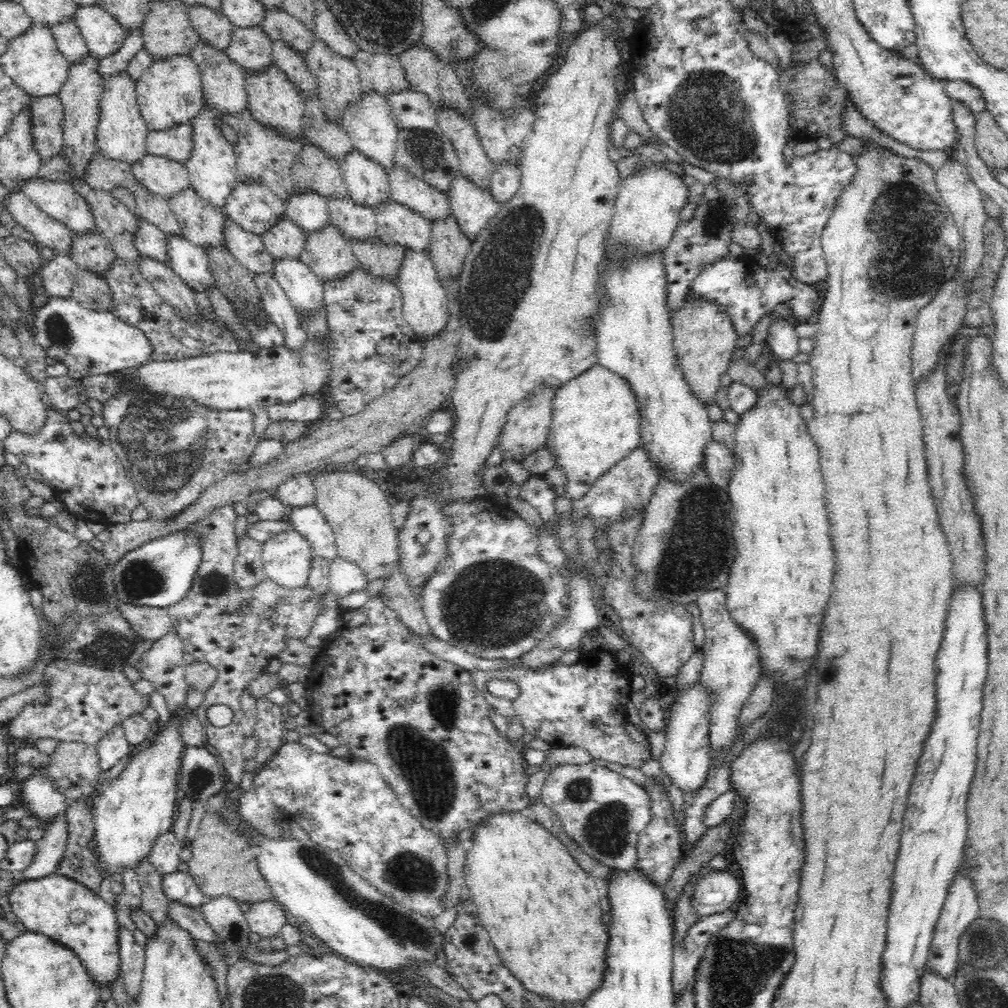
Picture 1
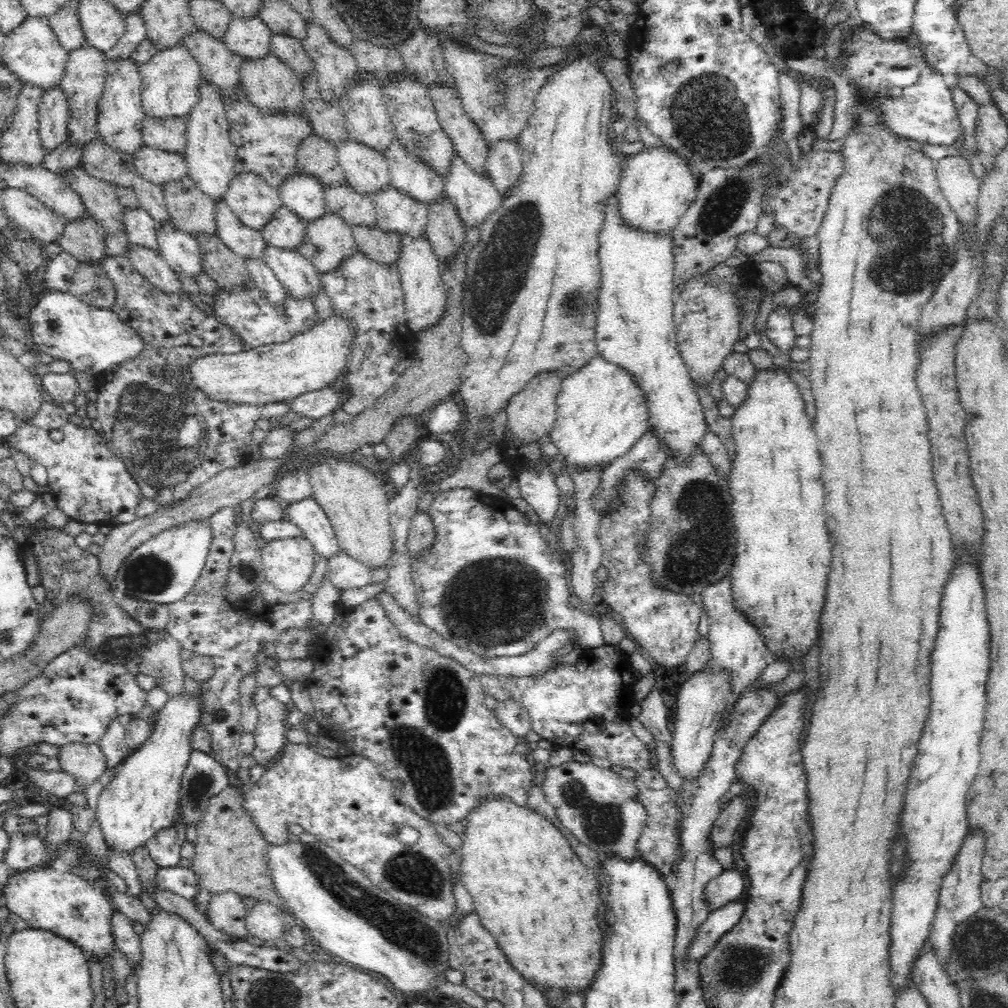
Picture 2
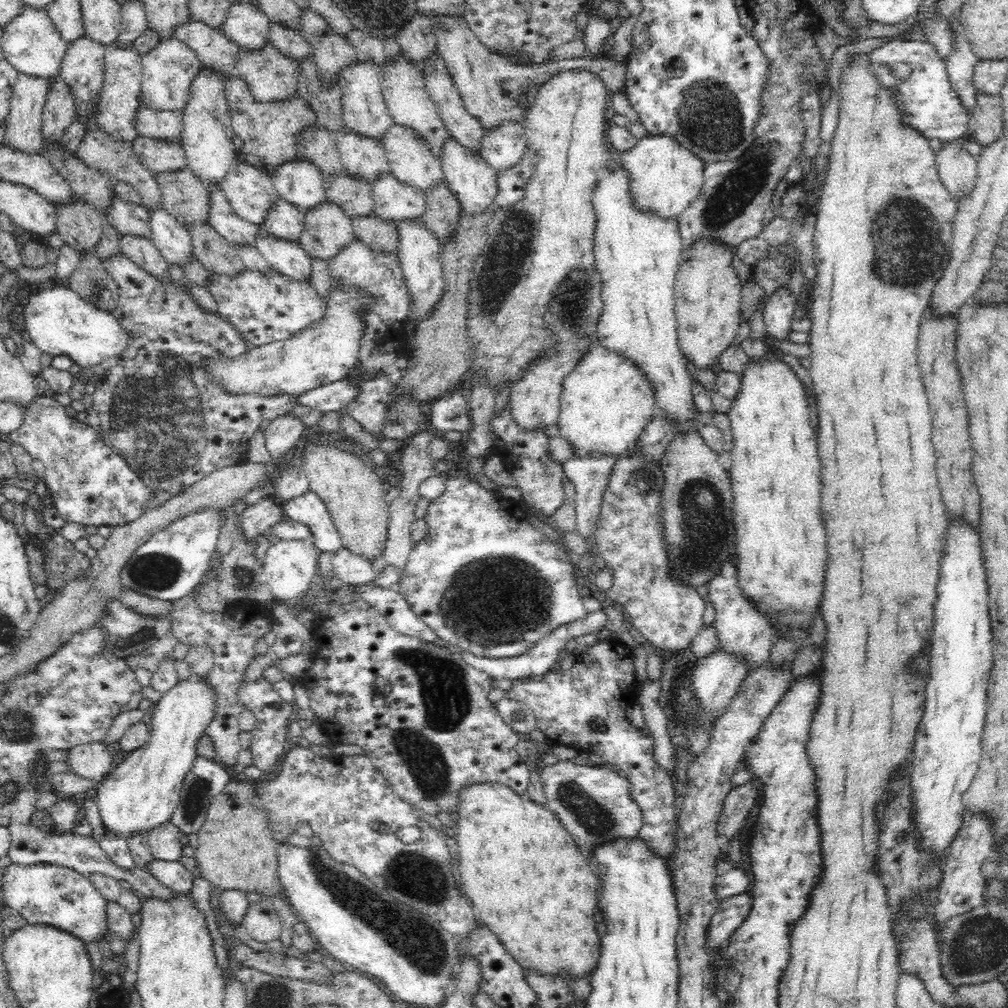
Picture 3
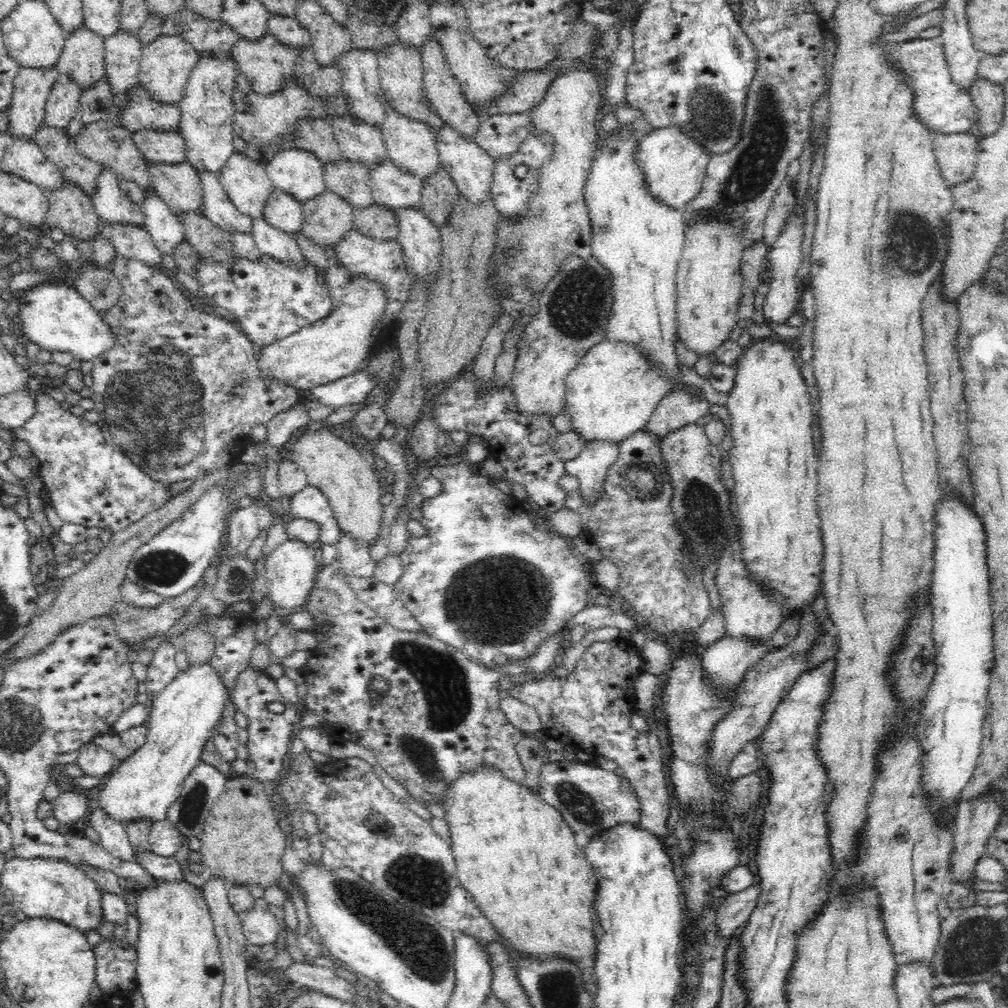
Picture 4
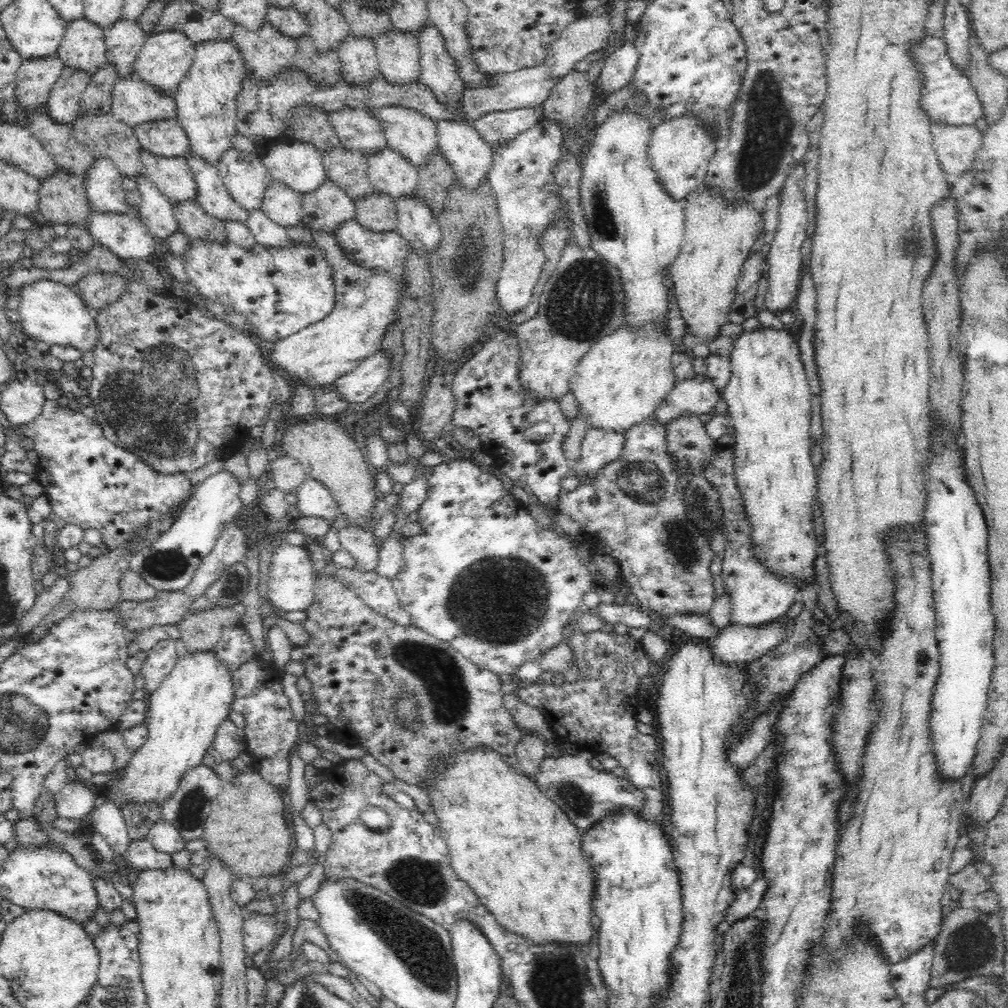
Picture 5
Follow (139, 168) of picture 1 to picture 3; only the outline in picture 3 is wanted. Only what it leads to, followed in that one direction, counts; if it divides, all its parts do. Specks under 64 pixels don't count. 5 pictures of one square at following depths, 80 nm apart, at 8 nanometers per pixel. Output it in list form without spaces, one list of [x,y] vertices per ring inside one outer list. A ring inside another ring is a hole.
[[[138,135],[132,143],[138,159],[146,165],[152,176],[180,172],[187,167],[184,149],[178,141]]]

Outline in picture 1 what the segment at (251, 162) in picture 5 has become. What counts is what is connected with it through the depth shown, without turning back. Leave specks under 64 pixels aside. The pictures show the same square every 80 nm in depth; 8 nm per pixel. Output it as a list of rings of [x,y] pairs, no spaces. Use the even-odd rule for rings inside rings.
[[[236,184],[232,194],[227,196],[226,204],[222,207],[225,214],[249,233],[260,235],[273,227],[281,216],[286,215],[285,202],[274,195],[274,192],[264,184]]]

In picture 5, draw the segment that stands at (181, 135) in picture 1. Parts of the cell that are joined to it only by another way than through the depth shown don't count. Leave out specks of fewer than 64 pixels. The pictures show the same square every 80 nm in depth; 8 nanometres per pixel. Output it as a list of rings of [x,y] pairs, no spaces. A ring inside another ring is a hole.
[[[136,72],[116,80],[110,101],[111,114],[130,127],[178,116],[175,98],[165,96],[162,90],[142,80]]]

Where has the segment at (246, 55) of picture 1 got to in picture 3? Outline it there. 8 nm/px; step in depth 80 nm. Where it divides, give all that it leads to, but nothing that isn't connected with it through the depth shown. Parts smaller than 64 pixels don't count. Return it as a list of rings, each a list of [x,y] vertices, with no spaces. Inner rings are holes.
[[[233,2],[221,31],[242,50],[262,50],[269,43],[270,23],[256,2]]]

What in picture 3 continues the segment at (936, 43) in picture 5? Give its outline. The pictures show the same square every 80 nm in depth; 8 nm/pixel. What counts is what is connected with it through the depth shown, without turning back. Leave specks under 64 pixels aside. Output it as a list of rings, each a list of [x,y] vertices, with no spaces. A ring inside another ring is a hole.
[[[888,40],[881,48],[872,50],[867,56],[875,78],[899,94],[899,110],[902,112],[904,127],[912,127],[920,131],[926,139],[938,138],[942,143],[968,136],[969,112],[954,92],[947,74],[947,65],[934,46],[920,40]],[[895,63],[909,65],[912,69],[910,78],[903,81],[895,78],[889,70],[889,65]]]

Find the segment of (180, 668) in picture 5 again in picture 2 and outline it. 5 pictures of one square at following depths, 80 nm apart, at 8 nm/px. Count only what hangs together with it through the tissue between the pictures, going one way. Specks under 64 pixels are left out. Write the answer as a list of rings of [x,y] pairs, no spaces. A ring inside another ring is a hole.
[[[185,692],[170,697],[152,718],[153,731],[146,742],[115,768],[116,774],[102,789],[95,816],[108,850],[124,851],[131,856],[135,848],[146,845],[162,829],[174,826],[179,814],[181,780],[193,750],[190,732],[201,724],[202,698]]]

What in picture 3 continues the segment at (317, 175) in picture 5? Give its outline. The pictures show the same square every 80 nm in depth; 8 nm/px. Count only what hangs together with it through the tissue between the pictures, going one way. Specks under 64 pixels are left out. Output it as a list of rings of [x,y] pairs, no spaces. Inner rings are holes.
[[[297,156],[278,165],[271,180],[278,195],[294,204],[298,216],[326,201],[323,174],[314,163]]]

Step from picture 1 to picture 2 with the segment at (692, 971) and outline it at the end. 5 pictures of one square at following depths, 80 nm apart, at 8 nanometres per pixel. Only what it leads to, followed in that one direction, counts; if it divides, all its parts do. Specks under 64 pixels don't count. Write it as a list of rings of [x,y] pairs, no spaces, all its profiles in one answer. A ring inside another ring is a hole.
[[[733,900],[724,906],[712,911],[696,932],[690,948],[688,948],[688,959],[695,961],[708,954],[709,950],[718,944],[718,940],[732,930],[744,916],[745,903],[742,900]]]

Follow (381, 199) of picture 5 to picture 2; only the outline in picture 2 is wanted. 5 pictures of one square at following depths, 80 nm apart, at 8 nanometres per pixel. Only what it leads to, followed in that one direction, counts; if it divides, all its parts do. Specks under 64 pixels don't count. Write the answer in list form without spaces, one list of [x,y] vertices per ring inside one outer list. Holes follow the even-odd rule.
[[[377,224],[371,227],[356,225],[353,226],[352,232],[356,241],[355,248],[360,249],[372,261],[382,263],[382,265],[391,265],[399,259],[402,245],[398,233],[384,231]]]

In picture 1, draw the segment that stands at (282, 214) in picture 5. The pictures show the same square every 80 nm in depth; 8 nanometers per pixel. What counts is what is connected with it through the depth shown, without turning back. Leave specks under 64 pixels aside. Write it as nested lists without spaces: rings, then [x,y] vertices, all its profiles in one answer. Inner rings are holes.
[[[288,215],[281,216],[273,227],[261,234],[261,237],[266,251],[273,259],[299,258],[306,242],[304,231]]]

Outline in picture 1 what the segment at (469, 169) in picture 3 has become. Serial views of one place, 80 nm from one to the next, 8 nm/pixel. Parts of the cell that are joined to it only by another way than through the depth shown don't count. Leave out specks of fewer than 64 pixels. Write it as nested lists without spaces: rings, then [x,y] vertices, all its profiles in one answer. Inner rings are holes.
[[[462,175],[454,178],[447,197],[458,226],[472,242],[500,208],[491,189],[480,189]]]

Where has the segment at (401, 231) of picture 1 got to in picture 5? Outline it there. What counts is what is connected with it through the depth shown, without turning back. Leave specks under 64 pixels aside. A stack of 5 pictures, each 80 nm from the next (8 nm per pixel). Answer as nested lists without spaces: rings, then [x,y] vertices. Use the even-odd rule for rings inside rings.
[[[388,144],[382,151],[371,152],[368,156],[368,178],[374,187],[374,193],[386,193],[396,200],[401,196],[417,192],[418,175],[406,157],[390,150]]]

